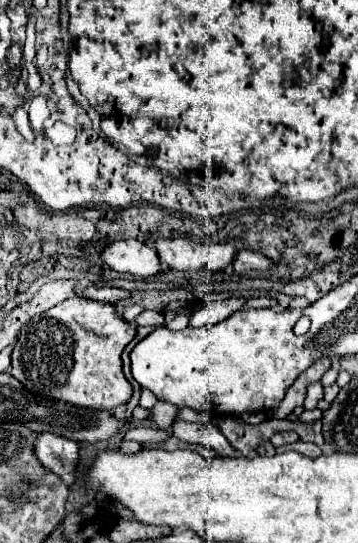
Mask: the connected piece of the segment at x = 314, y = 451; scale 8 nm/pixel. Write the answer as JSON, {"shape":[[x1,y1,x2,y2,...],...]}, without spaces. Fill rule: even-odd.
{"shape":[[294,442,294,444,286,444,286,446,280,446,278,452,288,452,288,450,294,450,294,452,300,452,304,456,310,456,310,458,318,458,322,456,322,448,318,444,312,444,312,442]]}

